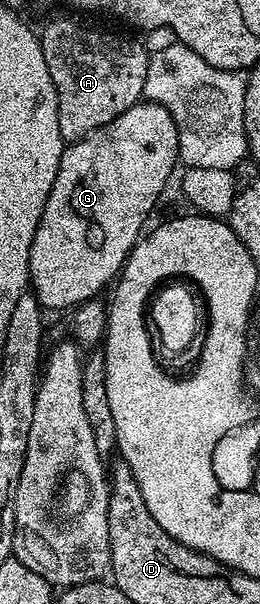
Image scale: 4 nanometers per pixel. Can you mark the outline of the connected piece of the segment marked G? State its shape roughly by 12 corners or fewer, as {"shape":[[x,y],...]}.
{"shape":[[165,107],[64,148],[27,264],[44,310],[118,278],[177,166]]}

